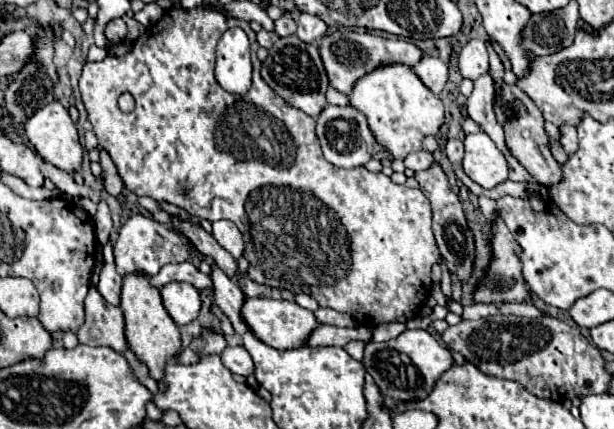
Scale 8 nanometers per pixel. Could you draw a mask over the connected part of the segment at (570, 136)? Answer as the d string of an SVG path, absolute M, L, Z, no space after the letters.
M561 126L559 128L561 130L561 146L563 146L563 150L567 152L567 156L571 156L571 154L575 154L575 150L577 150L577 130L573 128L573 126Z

